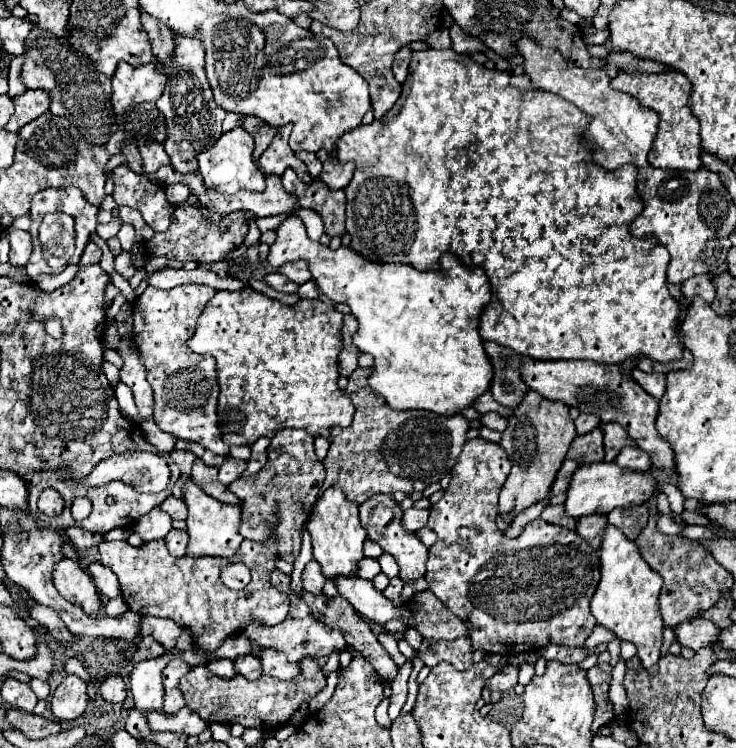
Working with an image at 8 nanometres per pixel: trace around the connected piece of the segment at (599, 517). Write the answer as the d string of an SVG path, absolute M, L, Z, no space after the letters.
M588 514L584 518L578 518L578 534L594 548L600 548L604 528L608 526L604 514Z

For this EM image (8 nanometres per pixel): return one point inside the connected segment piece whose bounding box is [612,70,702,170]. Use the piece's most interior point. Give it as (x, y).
(677, 145)

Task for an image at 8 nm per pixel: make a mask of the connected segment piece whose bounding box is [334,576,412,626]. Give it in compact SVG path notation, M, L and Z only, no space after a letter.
M340 576L334 578L334 584L340 596L346 598L364 620L384 626L394 618L402 618L408 622L412 616L406 606L396 608L388 598L384 598L384 594L378 592L370 580L362 580L358 576Z

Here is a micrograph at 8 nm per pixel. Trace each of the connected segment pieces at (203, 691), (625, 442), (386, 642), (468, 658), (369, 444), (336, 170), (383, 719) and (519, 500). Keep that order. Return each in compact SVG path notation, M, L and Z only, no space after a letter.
M306 660L302 664L302 674L300 678L284 682L278 678L262 676L256 682L250 682L252 688L246 688L244 678L220 678L212 674L206 666L194 666L182 680L180 680L180 690L186 698L186 704L190 710L196 710L200 716L204 716L206 722L220 722L220 724L242 724L244 728L258 728L258 730L274 730L280 728L288 722L288 718L304 704L310 702L324 686L326 678L322 674L322 668L318 666L316 660Z
M602 424L604 430L604 462L612 462L624 446L636 446L624 428L616 424Z
M382 632L380 636L378 636L378 642L384 646L384 650L390 654L390 658L398 664L398 666L402 666L402 664L406 664L408 660L400 654L400 650L398 650L398 644L396 644L396 638L392 636L392 634L388 634L388 632Z
M424 638L418 652L420 652L422 662L428 668L432 668L440 662L448 662L456 670L466 670L472 664L472 650L470 650L470 642L466 638L456 638L456 640Z
M358 368L348 378L346 394L356 408L354 422L348 428L336 426L330 430L332 444L330 444L328 456L324 458L326 480L324 480L322 490L328 486L338 486L344 490L344 494L352 502L358 502L358 504L366 502L374 494L422 492L426 486L442 480L454 468L454 464L460 456L460 450L466 442L466 432L470 430L470 422L462 414L456 414L452 418L444 418L438 414L428 414L424 410L404 410L404 412L388 410L388 406L384 406L384 400L370 388L370 384L368 384L370 374L372 374L372 368Z
M326 150L316 152L316 156L318 156L318 160L324 164L324 170L322 170L322 174L320 174L320 180L322 180L324 184L328 184L330 190L346 188L348 182L352 180L352 174L354 174L352 162L340 164L340 162L336 162L336 158L334 158L330 152L326 152Z
M384 697L382 702L380 702L380 704L377 706L375 712L377 723L384 728L390 728L392 725L392 721L388 716L389 705L390 705L390 697Z
M526 392L520 406L514 408L514 416L508 418L508 428L502 434L500 446L506 450L512 470L500 492L500 514L506 524L512 524L514 518L528 506L544 500L550 494L550 488L556 480L556 474L566 458L566 452L576 438L574 420L568 414L568 408L560 402L548 402L536 392Z

